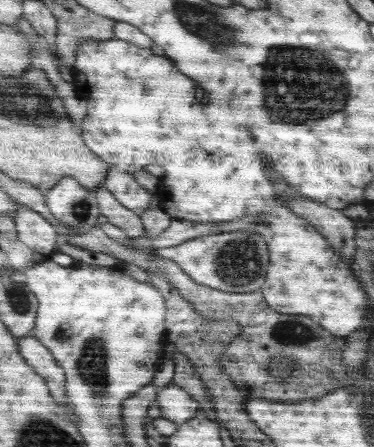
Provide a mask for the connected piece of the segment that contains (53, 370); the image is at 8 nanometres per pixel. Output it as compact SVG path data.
M29 335L18 340L20 355L38 372L43 375L47 385L52 390L52 395L62 402L70 415L70 406L67 403L65 389L65 370L57 363L57 360L35 337Z

